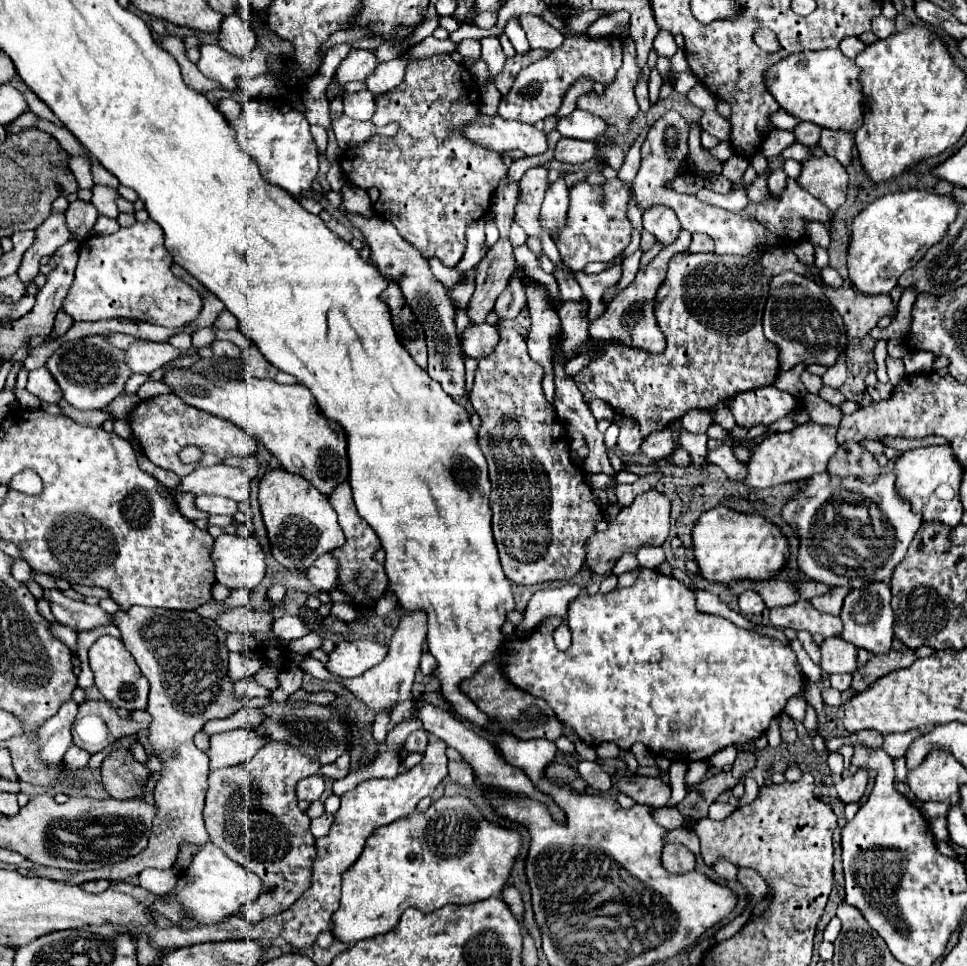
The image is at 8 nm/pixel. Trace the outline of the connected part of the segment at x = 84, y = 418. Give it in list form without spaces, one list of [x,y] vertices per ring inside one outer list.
[[[60,400],[58,406],[60,406],[60,410],[62,410],[64,416],[68,416],[68,418],[72,418],[74,422],[84,424],[84,426],[102,426],[102,424],[104,424],[106,420],[110,420],[110,418],[116,420],[116,416],[112,416],[112,414],[108,414],[108,412],[100,412],[100,410],[82,412],[82,410],[76,410],[76,408],[72,408],[66,400]]]

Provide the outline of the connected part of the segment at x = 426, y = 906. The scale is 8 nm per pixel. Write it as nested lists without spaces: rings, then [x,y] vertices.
[[[442,796],[434,800],[426,812],[412,812],[406,818],[378,828],[368,838],[366,848],[356,864],[342,874],[342,900],[340,908],[332,916],[336,926],[334,936],[352,946],[358,940],[392,930],[398,924],[402,912],[410,906],[422,912],[434,912],[446,904],[470,904],[500,896],[510,880],[510,872],[520,854],[520,848],[522,834],[480,818],[478,806],[468,796]]]

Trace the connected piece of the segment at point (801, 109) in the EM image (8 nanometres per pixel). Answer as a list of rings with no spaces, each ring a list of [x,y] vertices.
[[[836,50],[796,52],[774,64],[766,74],[766,86],[776,102],[794,118],[830,130],[854,134],[864,122],[864,96],[860,96],[860,68]]]

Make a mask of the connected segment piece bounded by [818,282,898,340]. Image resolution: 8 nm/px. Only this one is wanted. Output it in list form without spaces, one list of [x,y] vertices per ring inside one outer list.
[[[818,282],[818,284],[822,286],[832,306],[840,312],[844,320],[844,330],[852,340],[862,340],[864,336],[868,336],[870,330],[876,328],[880,318],[888,316],[890,320],[894,320],[898,316],[898,304],[892,302],[892,298],[886,294],[866,296],[866,294],[858,294],[848,284],[840,288],[832,288],[826,282]]]

